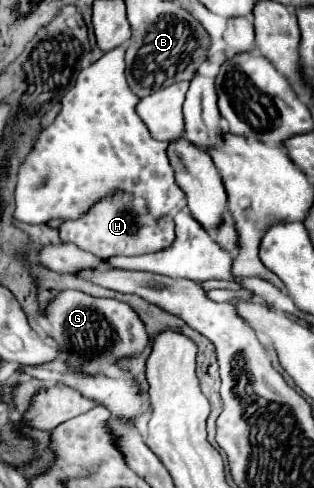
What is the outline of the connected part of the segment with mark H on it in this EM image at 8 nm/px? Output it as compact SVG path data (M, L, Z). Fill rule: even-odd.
M126 196L104 200L104 204L98 204L84 216L84 220L74 220L60 226L60 242L72 242L78 248L92 252L100 258L112 258L112 256L140 256L148 252L158 252L160 248L166 248L166 244L172 244L174 240L174 220L172 216L164 216L160 220L152 220L148 216L148 210L144 208L144 202L140 200L128 200Z

